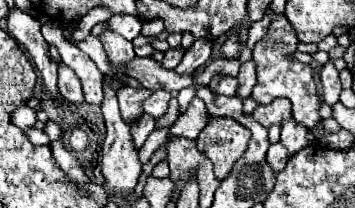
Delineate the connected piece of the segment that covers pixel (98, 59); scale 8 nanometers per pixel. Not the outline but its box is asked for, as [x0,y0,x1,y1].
[74,33,108,67]

